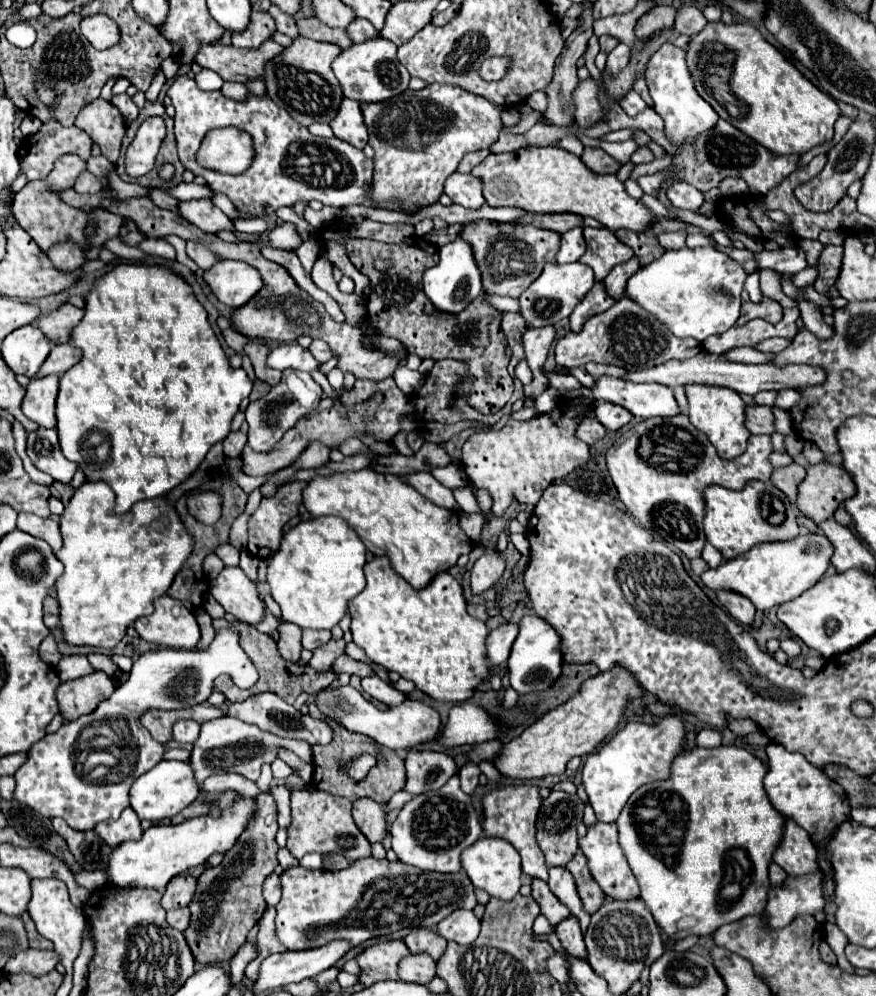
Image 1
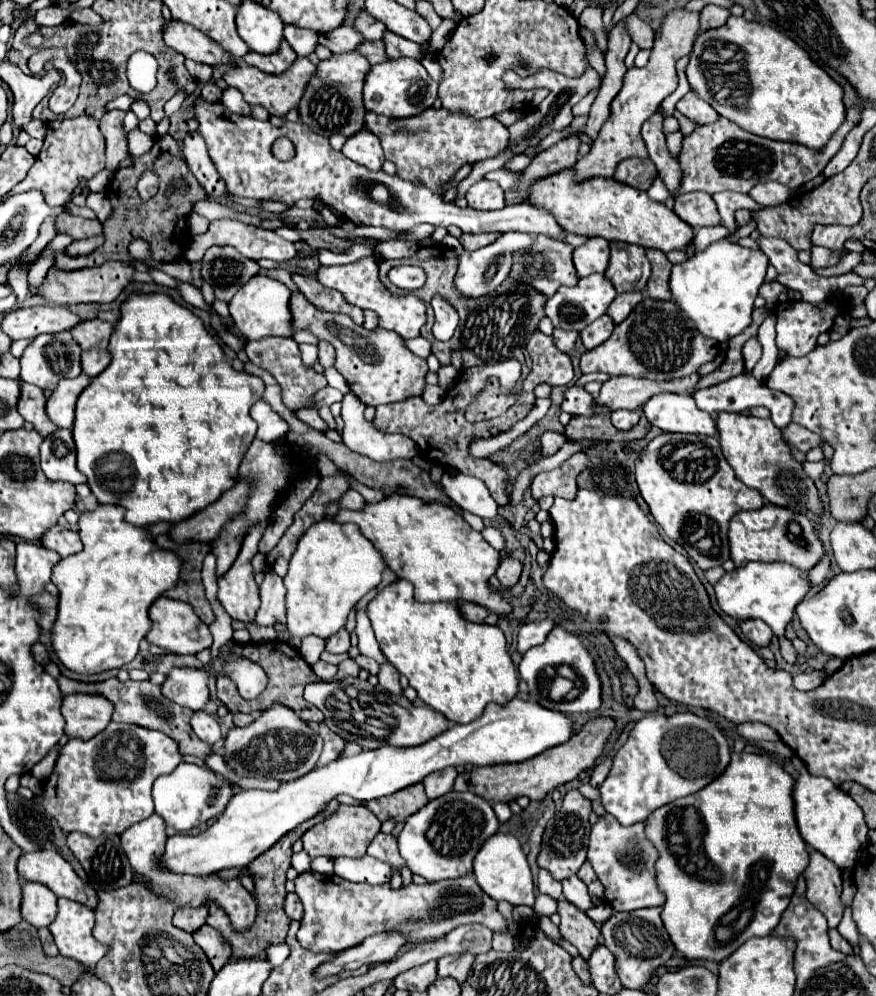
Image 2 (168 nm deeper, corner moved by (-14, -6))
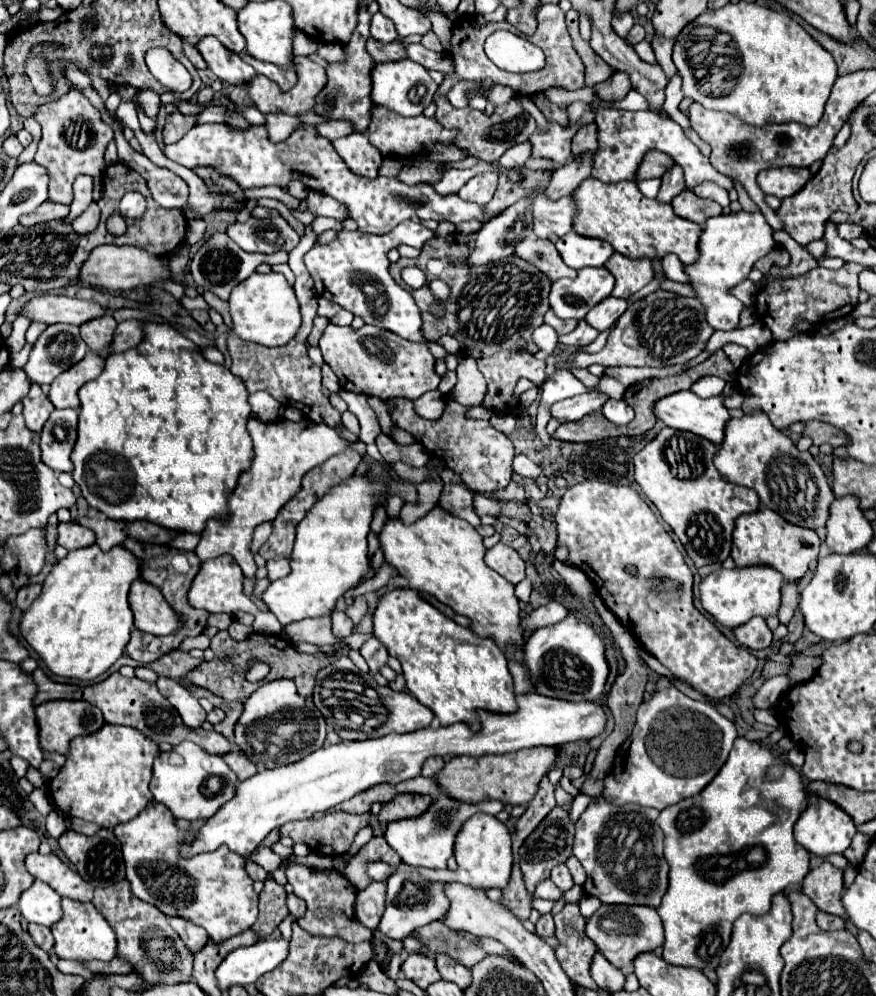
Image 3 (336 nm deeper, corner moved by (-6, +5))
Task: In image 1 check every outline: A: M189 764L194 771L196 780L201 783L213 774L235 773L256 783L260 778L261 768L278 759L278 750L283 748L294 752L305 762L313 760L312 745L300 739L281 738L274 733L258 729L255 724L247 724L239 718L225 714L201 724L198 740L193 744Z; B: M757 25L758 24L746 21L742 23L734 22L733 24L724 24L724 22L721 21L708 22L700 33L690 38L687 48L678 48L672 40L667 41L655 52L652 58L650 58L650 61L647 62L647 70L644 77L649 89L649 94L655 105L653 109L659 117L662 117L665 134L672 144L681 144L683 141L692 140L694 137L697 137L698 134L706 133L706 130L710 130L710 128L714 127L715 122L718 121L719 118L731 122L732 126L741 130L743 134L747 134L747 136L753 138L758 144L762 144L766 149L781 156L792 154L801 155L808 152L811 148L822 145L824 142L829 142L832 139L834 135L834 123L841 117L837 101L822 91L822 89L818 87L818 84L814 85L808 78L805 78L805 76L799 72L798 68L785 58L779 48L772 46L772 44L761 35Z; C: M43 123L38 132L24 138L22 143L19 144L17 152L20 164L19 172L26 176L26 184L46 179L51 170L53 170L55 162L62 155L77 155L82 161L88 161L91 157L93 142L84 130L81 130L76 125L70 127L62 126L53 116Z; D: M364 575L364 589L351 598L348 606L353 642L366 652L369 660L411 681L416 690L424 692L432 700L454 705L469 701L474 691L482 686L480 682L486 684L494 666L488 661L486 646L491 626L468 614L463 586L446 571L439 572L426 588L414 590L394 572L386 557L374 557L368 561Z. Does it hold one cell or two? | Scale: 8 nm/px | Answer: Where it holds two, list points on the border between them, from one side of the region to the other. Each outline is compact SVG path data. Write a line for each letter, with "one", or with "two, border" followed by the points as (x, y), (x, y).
A: one
B: two, border (685, 48), (685, 63), (693, 85), (697, 93), (719, 117)
C: one
D: one

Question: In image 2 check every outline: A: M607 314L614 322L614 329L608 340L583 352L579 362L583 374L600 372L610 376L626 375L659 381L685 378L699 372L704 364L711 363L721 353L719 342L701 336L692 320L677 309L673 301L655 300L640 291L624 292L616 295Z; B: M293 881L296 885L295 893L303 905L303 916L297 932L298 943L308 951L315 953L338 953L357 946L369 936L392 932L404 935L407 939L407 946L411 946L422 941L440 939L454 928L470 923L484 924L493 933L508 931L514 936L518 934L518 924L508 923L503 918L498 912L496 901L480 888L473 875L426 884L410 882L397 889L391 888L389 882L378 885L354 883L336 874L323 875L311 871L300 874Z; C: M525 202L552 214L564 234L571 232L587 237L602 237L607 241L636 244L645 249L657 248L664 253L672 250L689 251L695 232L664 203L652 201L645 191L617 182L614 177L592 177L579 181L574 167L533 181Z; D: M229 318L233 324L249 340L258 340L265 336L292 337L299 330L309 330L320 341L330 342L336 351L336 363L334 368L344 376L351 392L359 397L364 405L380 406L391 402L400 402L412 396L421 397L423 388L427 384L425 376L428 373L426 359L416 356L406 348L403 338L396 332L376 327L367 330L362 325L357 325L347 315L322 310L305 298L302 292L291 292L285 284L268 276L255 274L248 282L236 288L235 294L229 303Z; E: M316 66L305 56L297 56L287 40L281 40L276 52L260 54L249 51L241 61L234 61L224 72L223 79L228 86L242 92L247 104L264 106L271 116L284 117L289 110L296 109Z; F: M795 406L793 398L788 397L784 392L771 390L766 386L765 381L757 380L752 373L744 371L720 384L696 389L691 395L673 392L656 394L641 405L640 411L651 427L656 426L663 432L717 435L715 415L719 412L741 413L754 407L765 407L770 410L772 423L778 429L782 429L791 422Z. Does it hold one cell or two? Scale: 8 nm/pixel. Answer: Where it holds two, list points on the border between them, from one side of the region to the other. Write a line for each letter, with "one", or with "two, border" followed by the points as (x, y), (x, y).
A: two, border (644, 296), (627, 316), (615, 325)
B: one
C: one
D: two, border (291, 292), (288, 301), (288, 313), (291, 318), (290, 329), (293, 332)
E: two, border (297, 56), (279, 73), (268, 73), (241, 61)
F: two, border (691, 394), (695, 404), (700, 409), (714, 415)

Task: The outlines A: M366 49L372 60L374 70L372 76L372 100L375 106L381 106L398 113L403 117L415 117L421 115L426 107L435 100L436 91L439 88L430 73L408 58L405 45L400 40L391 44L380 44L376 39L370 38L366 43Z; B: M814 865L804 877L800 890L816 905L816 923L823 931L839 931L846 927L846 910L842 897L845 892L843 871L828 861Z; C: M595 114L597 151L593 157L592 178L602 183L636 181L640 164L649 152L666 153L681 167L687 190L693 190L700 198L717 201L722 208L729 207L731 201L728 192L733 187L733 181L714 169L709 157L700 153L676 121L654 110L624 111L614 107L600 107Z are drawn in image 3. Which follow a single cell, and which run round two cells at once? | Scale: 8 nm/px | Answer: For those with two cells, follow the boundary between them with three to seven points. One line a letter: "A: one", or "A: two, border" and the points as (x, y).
A: two, border (408, 58), (391, 61), (375, 64)
B: two, border (817, 910), (823, 910), (844, 918)
C: two, border (693, 189), (700, 181), (711, 180), (728, 190)

